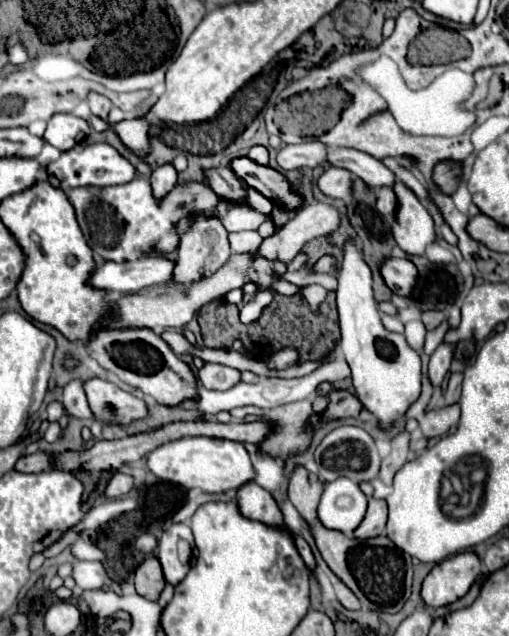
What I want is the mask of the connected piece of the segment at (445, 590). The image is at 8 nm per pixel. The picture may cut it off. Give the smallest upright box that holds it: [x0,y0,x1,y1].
[420,552,482,608]

